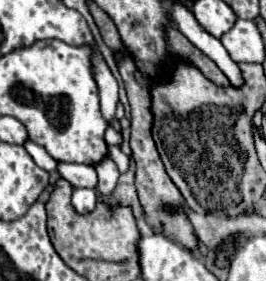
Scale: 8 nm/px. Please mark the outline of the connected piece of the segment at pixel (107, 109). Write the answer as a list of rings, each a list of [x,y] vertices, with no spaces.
[[[94,53],[94,75],[96,75],[96,83],[100,89],[100,105],[102,105],[102,115],[104,119],[112,125],[114,121],[114,111],[118,105],[118,83],[112,77],[110,69],[106,67],[104,59],[100,57],[100,53]]]

